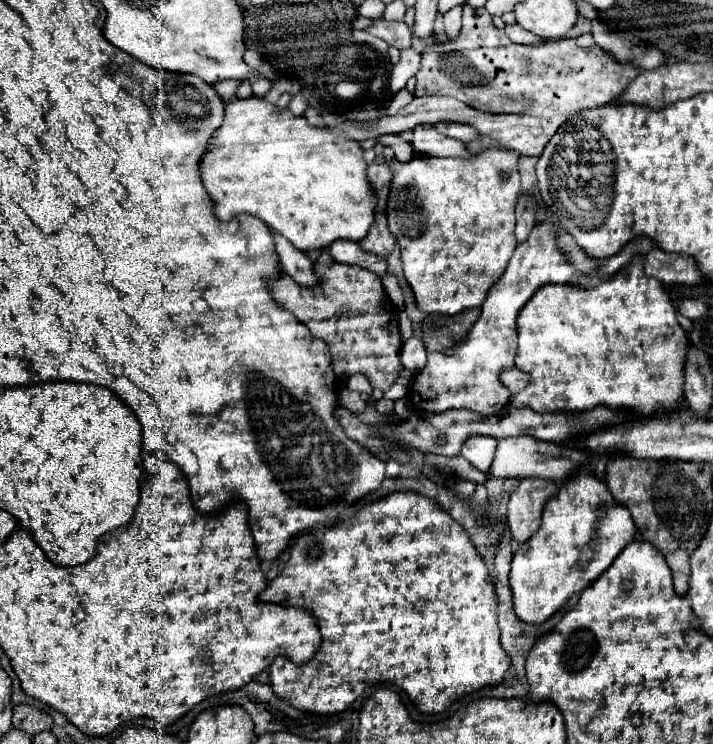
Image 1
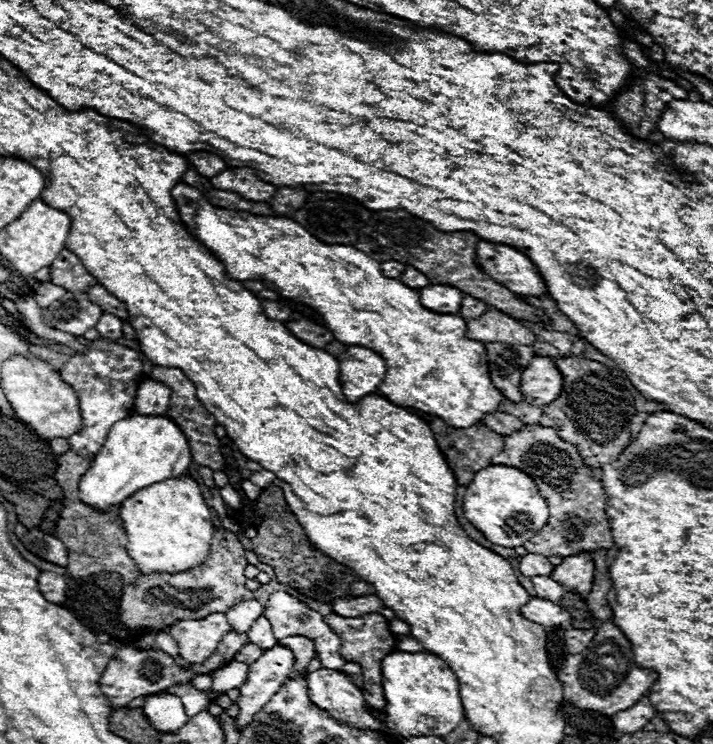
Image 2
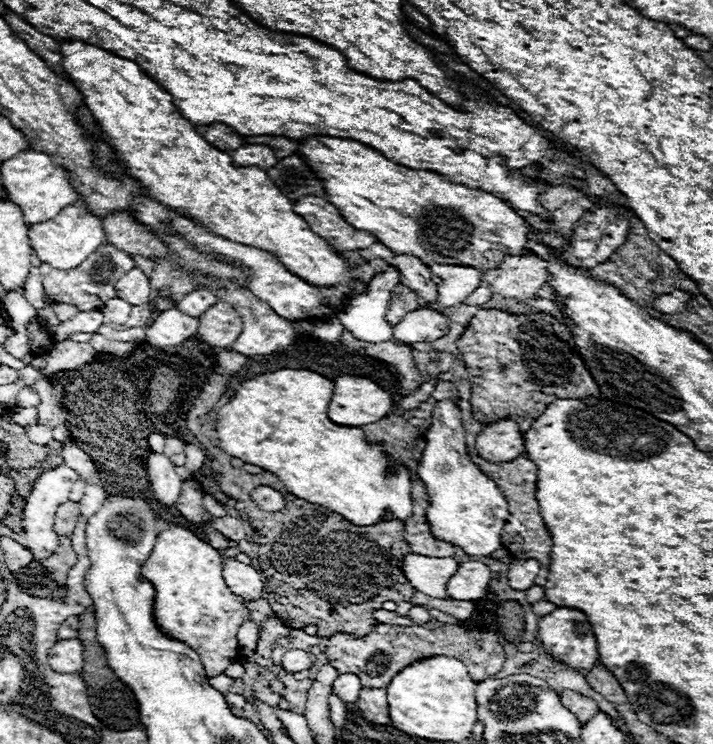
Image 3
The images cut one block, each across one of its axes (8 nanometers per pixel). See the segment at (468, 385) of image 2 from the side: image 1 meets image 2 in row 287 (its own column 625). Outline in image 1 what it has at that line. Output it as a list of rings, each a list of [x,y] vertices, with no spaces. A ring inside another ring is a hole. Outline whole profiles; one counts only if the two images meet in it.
[[[634,256],[628,266],[620,268],[610,280],[604,280],[600,286],[594,288],[584,288],[584,286],[576,286],[576,284],[546,284],[542,288],[538,288],[534,292],[534,296],[524,304],[524,308],[518,314],[516,320],[518,326],[518,352],[516,352],[516,368],[530,372],[532,382],[526,388],[526,392],[520,392],[518,396],[512,396],[512,406],[532,406],[534,410],[568,410],[568,412],[582,412],[582,410],[590,410],[594,406],[608,406],[608,408],[624,408],[628,406],[630,410],[644,410],[644,414],[648,414],[648,410],[656,410],[656,406],[664,406],[666,410],[676,408],[678,402],[684,398],[682,392],[682,376],[684,376],[684,354],[686,354],[686,332],[682,330],[682,326],[676,320],[676,308],[672,306],[664,286],[652,278],[644,274],[644,260],[642,256]]]

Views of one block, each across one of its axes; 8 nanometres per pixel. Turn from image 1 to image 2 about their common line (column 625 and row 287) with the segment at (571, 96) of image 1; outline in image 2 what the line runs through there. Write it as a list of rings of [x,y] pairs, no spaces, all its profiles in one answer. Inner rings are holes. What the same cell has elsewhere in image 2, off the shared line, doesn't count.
[[[66,248],[58,254],[54,264],[50,266],[50,282],[66,288],[68,292],[86,292],[90,286],[98,284],[94,276],[86,272],[78,256],[74,256]]]

